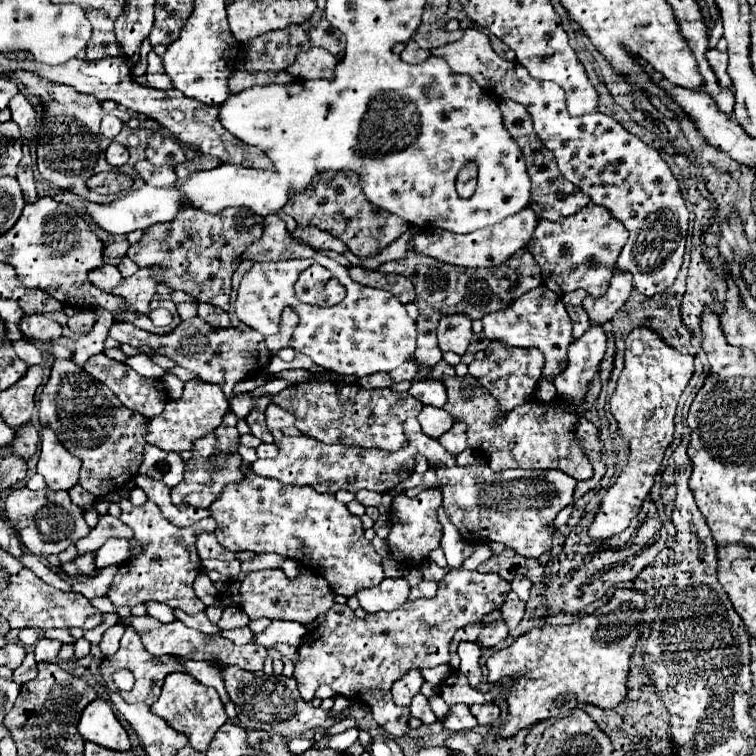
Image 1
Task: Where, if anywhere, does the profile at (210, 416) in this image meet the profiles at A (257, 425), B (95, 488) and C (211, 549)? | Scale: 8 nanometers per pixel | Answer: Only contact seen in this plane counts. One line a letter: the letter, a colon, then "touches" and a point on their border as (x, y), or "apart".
A: apart
B: touches (146, 430)
C: apart

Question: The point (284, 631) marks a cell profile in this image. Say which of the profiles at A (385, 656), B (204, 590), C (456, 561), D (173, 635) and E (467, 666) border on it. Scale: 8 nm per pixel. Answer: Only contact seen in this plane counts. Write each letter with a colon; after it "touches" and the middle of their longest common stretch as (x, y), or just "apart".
A: touches (303, 637)
B: apart
C: apart
D: touches (261, 645)
E: apart

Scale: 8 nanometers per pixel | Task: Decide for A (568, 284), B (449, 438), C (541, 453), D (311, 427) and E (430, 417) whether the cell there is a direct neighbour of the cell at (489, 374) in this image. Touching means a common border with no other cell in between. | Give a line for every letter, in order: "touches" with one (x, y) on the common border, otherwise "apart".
A: apart
B: apart
C: touches (495, 397)
D: apart
E: apart

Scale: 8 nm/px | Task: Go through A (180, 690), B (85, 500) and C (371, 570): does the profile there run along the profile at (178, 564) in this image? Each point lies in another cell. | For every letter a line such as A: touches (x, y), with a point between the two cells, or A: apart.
A: apart
B: apart
C: touches (215, 522)

